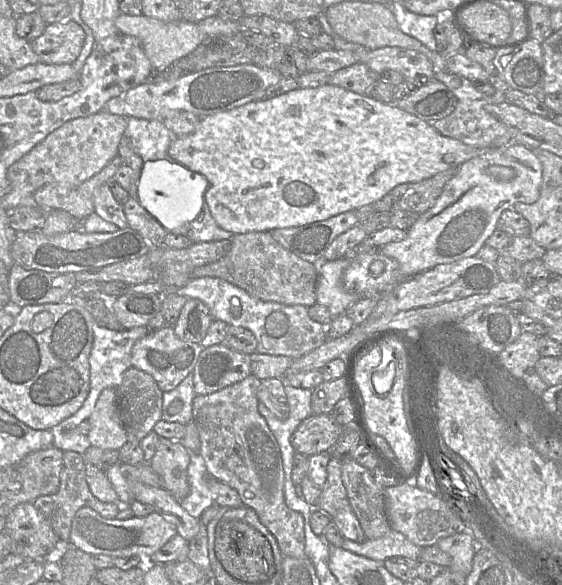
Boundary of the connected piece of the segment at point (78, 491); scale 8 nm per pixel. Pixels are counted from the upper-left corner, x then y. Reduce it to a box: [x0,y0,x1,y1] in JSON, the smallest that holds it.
[33,451,121,546]

